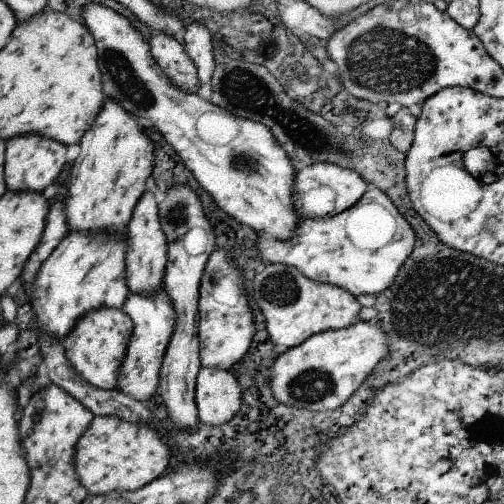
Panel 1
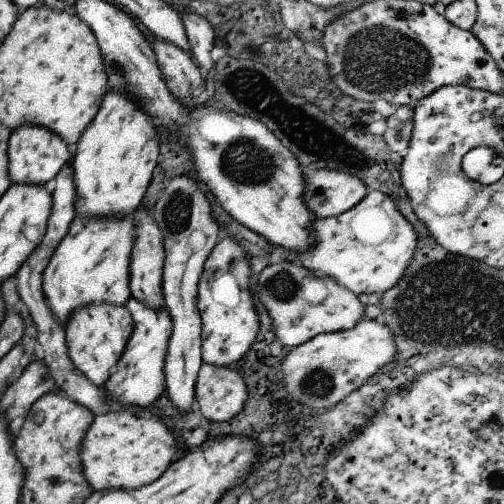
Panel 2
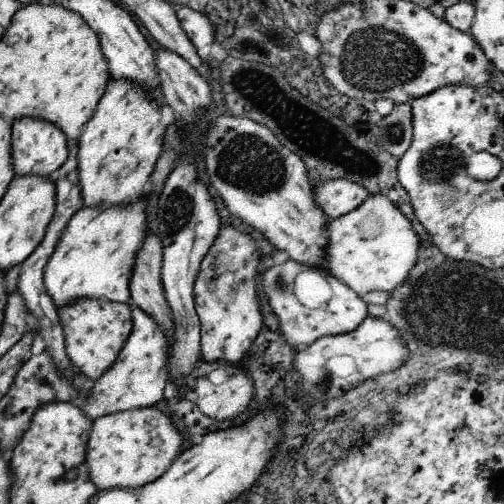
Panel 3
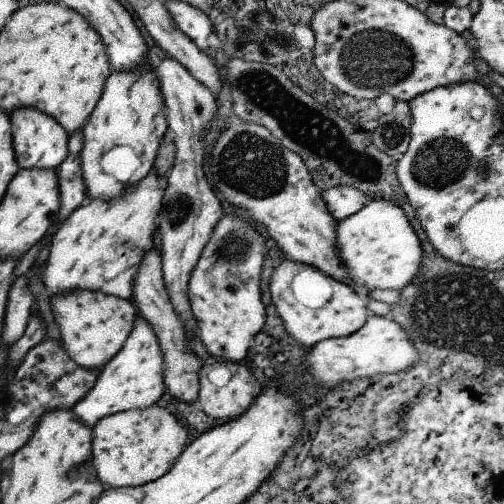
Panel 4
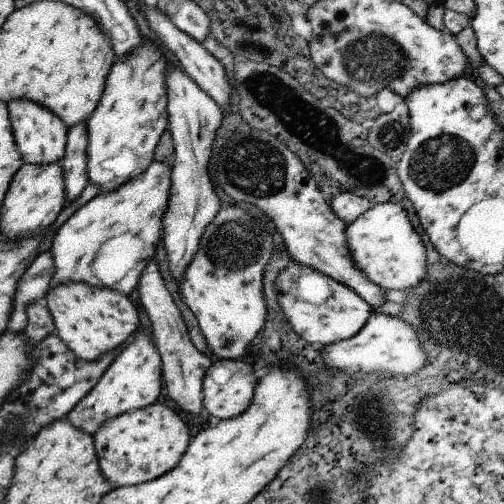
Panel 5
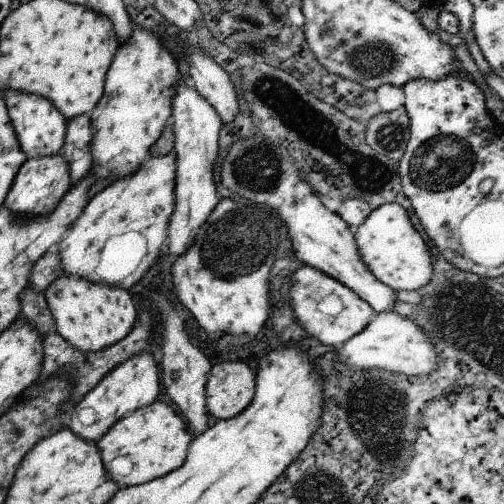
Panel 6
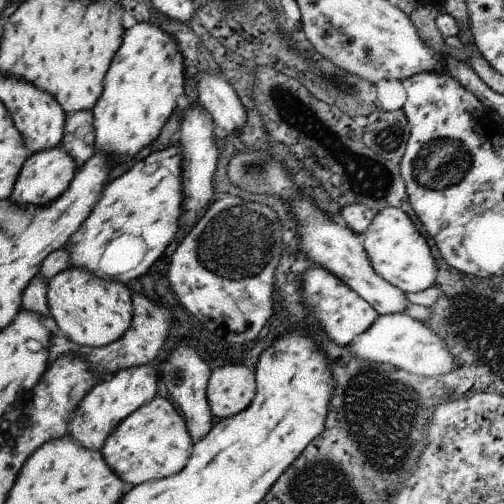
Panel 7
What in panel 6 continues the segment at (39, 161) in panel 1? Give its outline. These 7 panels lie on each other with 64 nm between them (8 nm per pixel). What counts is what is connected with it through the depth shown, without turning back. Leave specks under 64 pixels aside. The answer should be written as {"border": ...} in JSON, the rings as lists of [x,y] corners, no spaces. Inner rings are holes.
{"border":[[[5,92],[1,96],[3,96],[5,104],[7,104],[11,126],[15,128],[19,146],[21,146],[23,154],[27,156],[27,160],[59,156],[61,148],[65,144],[65,138],[67,138],[67,120],[63,118],[63,114],[59,114],[59,110],[49,100],[33,96],[33,94]]]}

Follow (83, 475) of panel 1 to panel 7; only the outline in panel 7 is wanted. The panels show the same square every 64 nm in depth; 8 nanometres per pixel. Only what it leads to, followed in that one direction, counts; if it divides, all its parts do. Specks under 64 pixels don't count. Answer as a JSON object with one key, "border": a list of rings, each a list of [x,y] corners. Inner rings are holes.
{"border":[[[155,396],[115,426],[101,446],[101,454],[115,476],[119,476],[127,488],[135,488],[145,482],[155,482],[177,474],[187,464],[187,458],[191,458],[189,450],[193,450],[193,446],[189,436],[191,434],[187,434],[183,418],[175,410],[171,414],[171,404],[165,398]]]}

